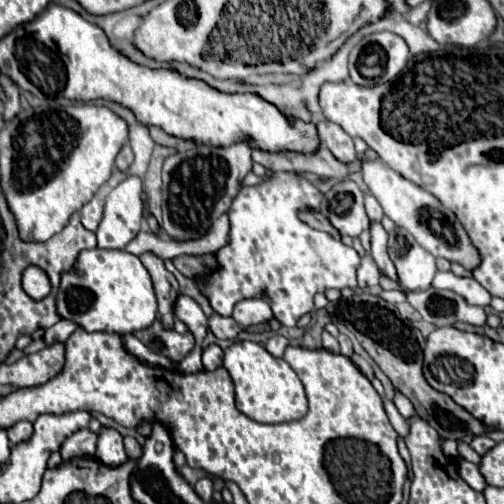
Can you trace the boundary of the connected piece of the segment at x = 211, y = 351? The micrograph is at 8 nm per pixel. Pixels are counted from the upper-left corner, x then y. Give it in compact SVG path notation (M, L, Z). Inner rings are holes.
M210 345L204 349L204 355L202 355L202 363L204 363L204 369L206 371L216 371L220 365L222 365L222 349L218 345Z

